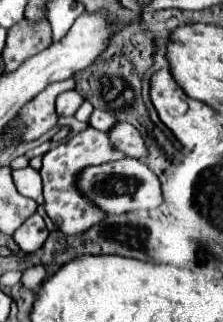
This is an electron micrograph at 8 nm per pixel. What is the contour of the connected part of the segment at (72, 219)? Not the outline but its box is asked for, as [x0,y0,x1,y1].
[40,127,126,235]

